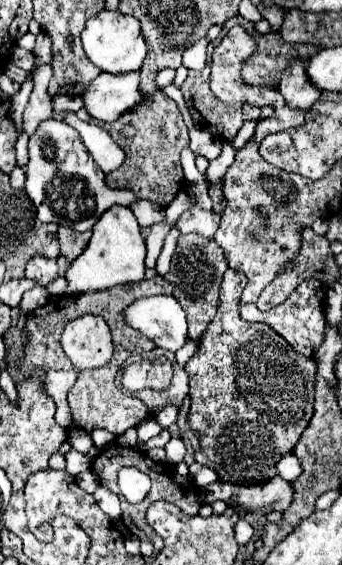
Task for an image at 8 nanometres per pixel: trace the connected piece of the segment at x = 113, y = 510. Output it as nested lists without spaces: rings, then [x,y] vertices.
[[[98,486],[96,492],[94,492],[94,500],[96,500],[96,504],[98,504],[112,520],[120,518],[120,514],[122,514],[122,510],[120,510],[120,500],[118,500],[118,496],[116,496],[114,492],[110,492],[110,490],[104,488],[104,486]]]

